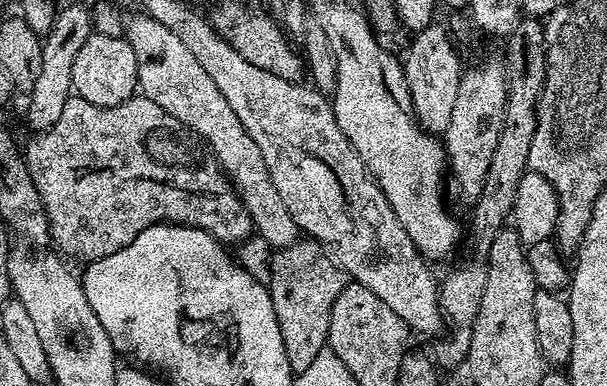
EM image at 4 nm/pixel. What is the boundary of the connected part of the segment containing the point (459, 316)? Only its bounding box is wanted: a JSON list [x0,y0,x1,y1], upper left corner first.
[430,18,546,369]

